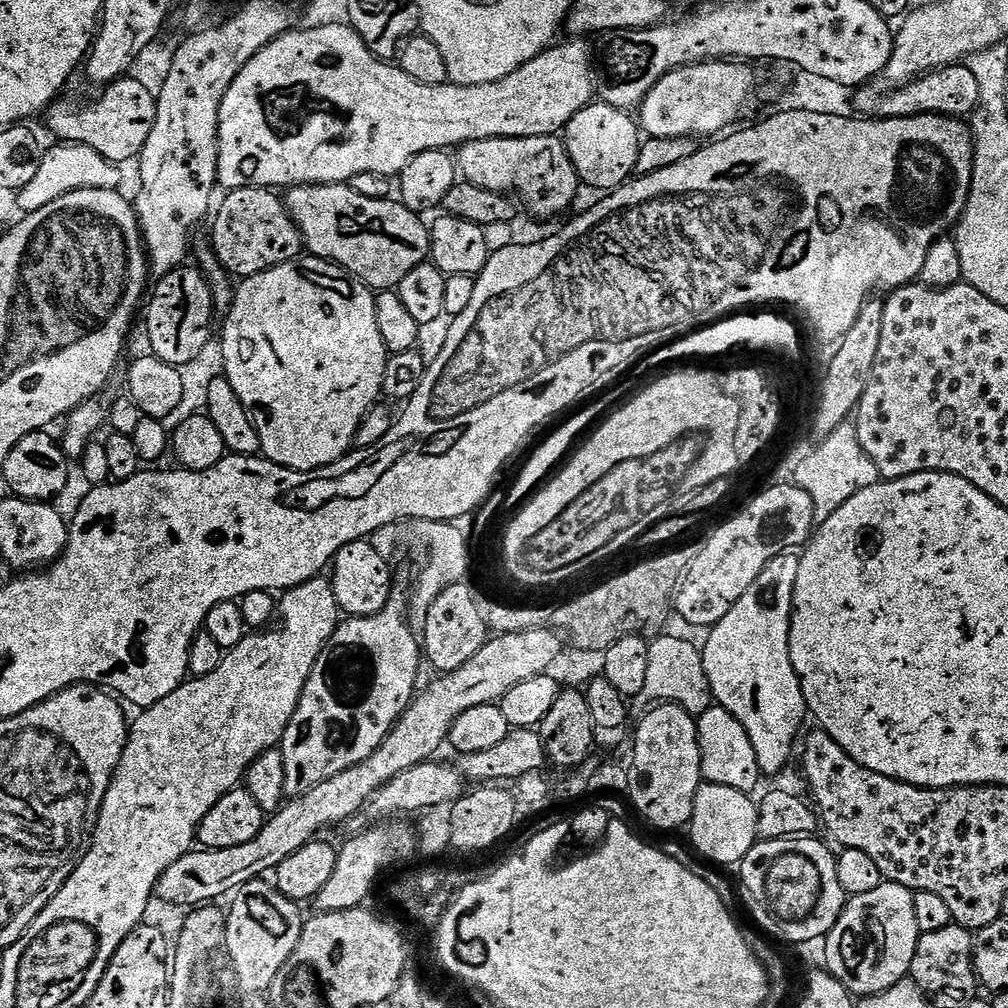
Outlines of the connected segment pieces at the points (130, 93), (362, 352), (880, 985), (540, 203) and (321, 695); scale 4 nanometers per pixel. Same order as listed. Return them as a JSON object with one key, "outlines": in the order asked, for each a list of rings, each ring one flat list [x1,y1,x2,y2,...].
{"outlines":[[[121,78,115,80,113,84,107,85,103,89,104,92,97,98,93,104,79,104,76,100,57,99,56,103,51,105,46,112,46,125,60,142,70,144,85,144,94,150,98,150,98,154,102,154,102,158,106,158,112,164,121,166,127,165,127,160,135,161,140,155,142,146,146,146,146,138,150,138,150,130,154,130,154,118,156,117,156,96,143,84,140,80,132,80,133,78]],[[301,258,285,264,274,266,270,270,260,272,257,276,249,276,239,281,232,298,232,307,226,313,228,321,224,324,224,368,223,375,228,377,230,386,234,386,234,394,252,417,260,435,260,452,264,459,273,460,287,468,299,472,312,472,315,468,325,468,353,451,360,423,366,419,369,410,376,407,384,391,384,375,390,355,388,347,382,342,382,334,378,331,378,314,373,289,362,280,353,278,339,264,319,258]],[[880,884,875,890,851,897,845,903,836,925,823,941,827,971,832,973,853,997,882,994,890,986,909,979,914,962,914,950,922,933,918,930,914,912,916,893,906,886]],[[559,135,526,138,494,138,461,144,454,159,459,175,482,190,494,190,516,197,536,216,560,216,582,191,580,176,570,162]],[[400,590,393,591,378,614,353,616,341,622,318,662,314,662,302,698,294,710,294,718,290,718,278,745,286,762,285,797,302,797,314,790,314,786,334,778,334,774,342,774,342,770,366,762,370,754,377,752,417,695,416,679,420,676,420,664,422,644,410,623,409,597,405,593,403,596]]]}

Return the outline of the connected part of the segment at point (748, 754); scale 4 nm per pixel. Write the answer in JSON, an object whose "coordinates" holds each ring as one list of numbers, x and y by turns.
{"coordinates":[[712,706,704,714,696,717,698,730,698,746,700,747,700,775,709,784,730,786,730,790,755,793,755,788,762,781,762,773,758,766,758,758,754,754,754,746,750,746,750,738,730,714,730,710,719,706]]}

